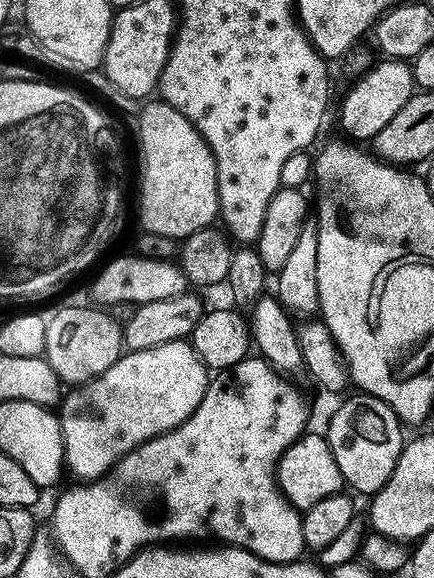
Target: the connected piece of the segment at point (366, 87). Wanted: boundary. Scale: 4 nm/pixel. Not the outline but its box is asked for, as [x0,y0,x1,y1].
[340,60,414,143]

